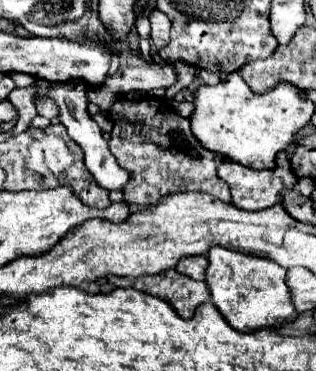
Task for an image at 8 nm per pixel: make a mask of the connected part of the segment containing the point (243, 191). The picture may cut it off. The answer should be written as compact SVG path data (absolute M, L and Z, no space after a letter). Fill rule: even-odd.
M281 151L281 155L277 155L275 169L271 169L271 171L257 171L257 169L243 167L239 163L233 163L233 161L223 161L221 167L217 167L217 175L229 185L231 203L235 207L241 207L241 209L267 209L267 207L273 207L281 201L281 191L285 187L293 187L293 183L297 183L297 177L291 171L291 165L287 161L285 151Z

